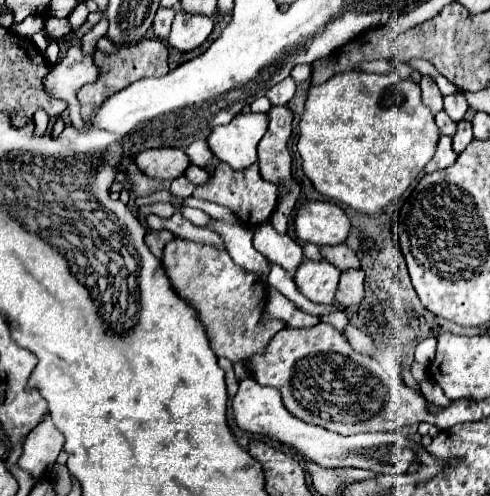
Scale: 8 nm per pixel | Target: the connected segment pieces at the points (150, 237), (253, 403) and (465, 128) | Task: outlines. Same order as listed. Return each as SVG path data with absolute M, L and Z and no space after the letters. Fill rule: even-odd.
M158 230L158 232L148 232L146 234L146 244L148 244L148 248L154 252L154 256L158 258L158 260L162 260L162 252L164 252L164 246L166 246L166 242L170 242L170 240L174 240L176 236L170 232L170 230Z
M244 378L238 384L238 392L232 400L236 424L242 430L258 432L264 436L274 436L276 440L294 446L298 452L304 452L306 458L312 462L324 466L324 468L340 468L340 466L352 466L352 468L364 468L378 474L404 474L404 450L412 446L412 440L402 436L400 432L364 432L364 434L352 434L352 436L340 436L334 432L328 432L324 428L306 424L298 418L294 418L282 404L280 392L276 388L260 386L252 378Z
M462 120L462 122L458 122L458 132L456 132L456 136L452 138L452 142L454 142L454 150L460 154L470 142L474 140L474 134L472 134L472 124L468 122L468 120Z

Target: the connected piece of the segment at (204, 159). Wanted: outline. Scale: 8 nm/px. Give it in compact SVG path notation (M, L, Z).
M196 140L196 142L192 142L192 144L186 148L186 154L190 156L192 164L196 164L196 166L200 166L200 168L206 168L206 166L214 160L214 154L212 154L212 150L208 148L206 140Z

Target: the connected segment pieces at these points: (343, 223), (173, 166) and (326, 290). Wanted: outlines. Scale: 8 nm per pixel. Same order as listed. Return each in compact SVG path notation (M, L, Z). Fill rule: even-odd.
M306 202L298 208L296 236L316 246L344 244L350 232L350 220L344 210L332 202Z
M154 148L140 152L136 156L136 166L150 178L174 180L186 172L190 160L184 156L182 148Z
M304 260L294 274L294 282L298 290L310 302L318 302L318 304L334 304L338 292L338 280L340 280L340 272L326 260L318 260L318 262Z

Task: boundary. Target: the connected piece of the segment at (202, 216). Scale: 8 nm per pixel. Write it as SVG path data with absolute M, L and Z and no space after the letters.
M187 207L187 218L193 225L198 227L206 227L211 220L206 213L191 207Z

